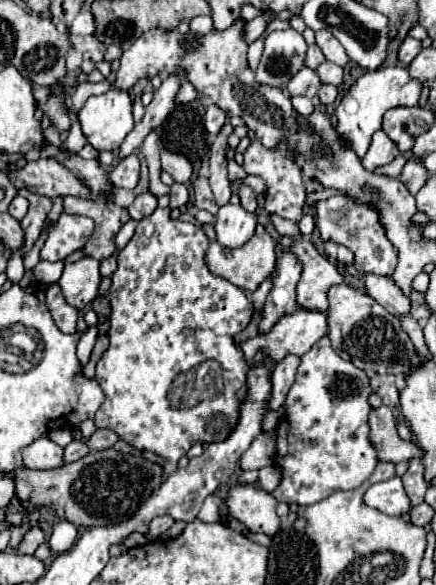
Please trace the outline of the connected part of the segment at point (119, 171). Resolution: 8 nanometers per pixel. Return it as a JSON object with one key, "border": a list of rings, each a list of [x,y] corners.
{"border":[[[128,155],[126,159],[122,159],[110,173],[110,181],[112,185],[124,187],[124,189],[134,189],[138,183],[138,175],[140,175],[140,161],[136,155]]]}

